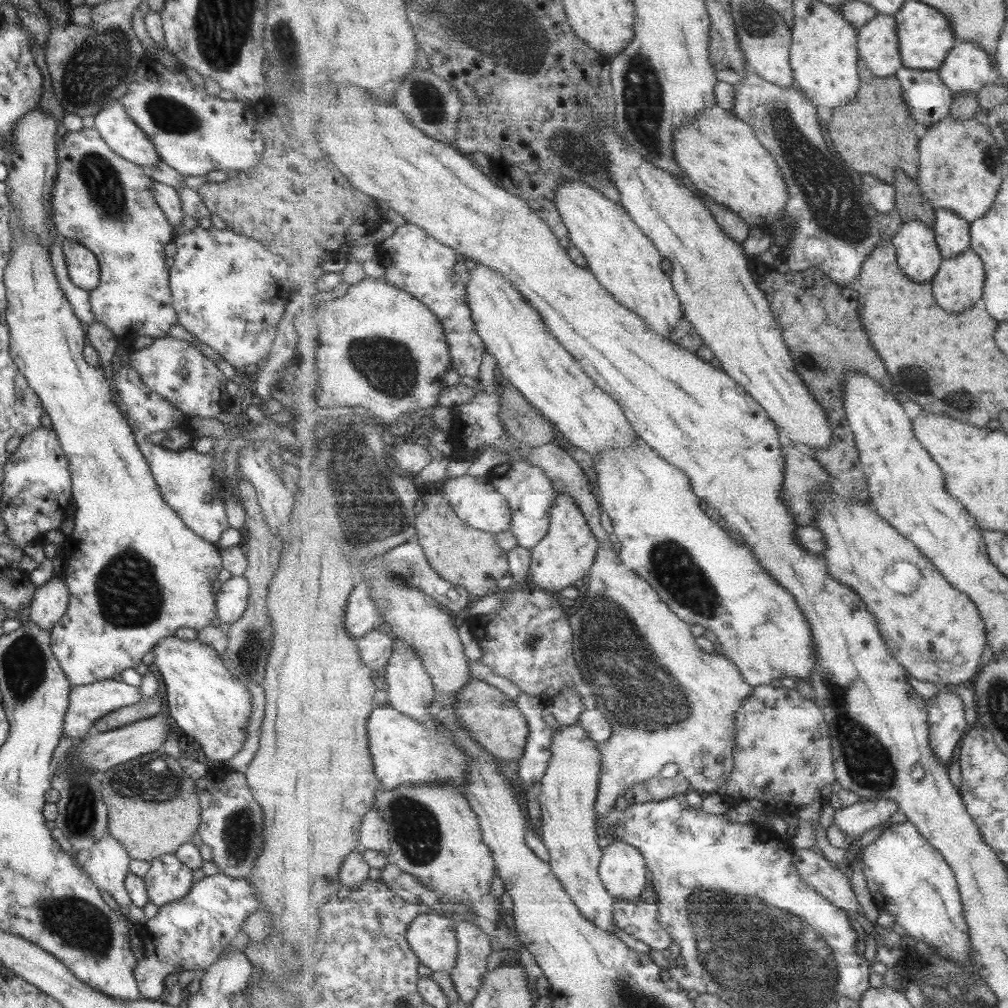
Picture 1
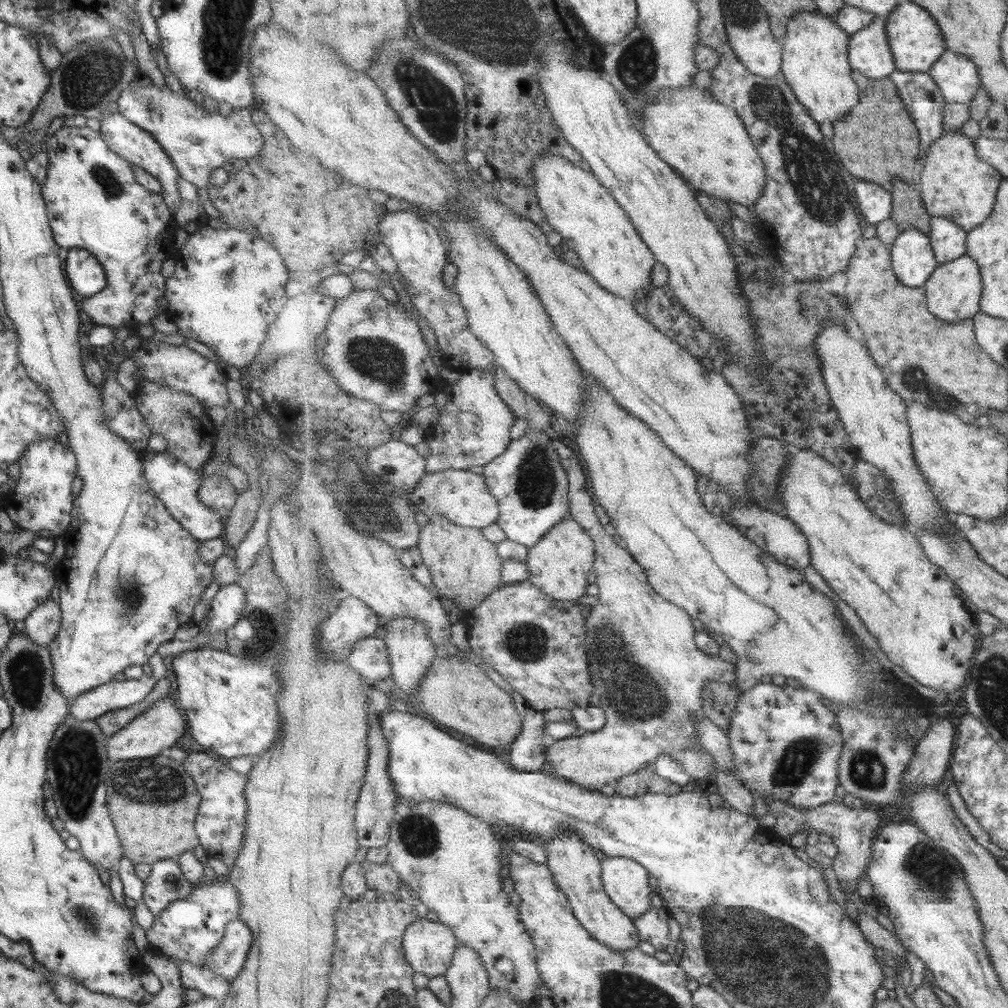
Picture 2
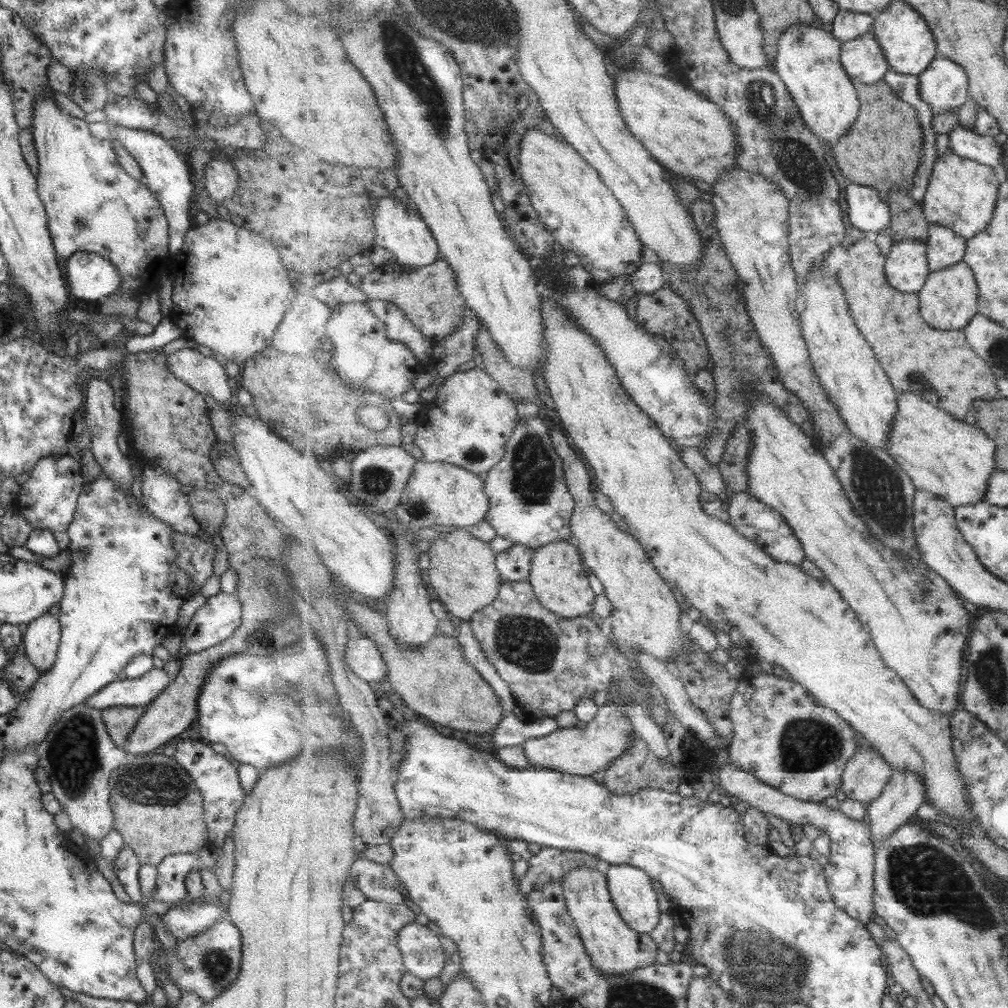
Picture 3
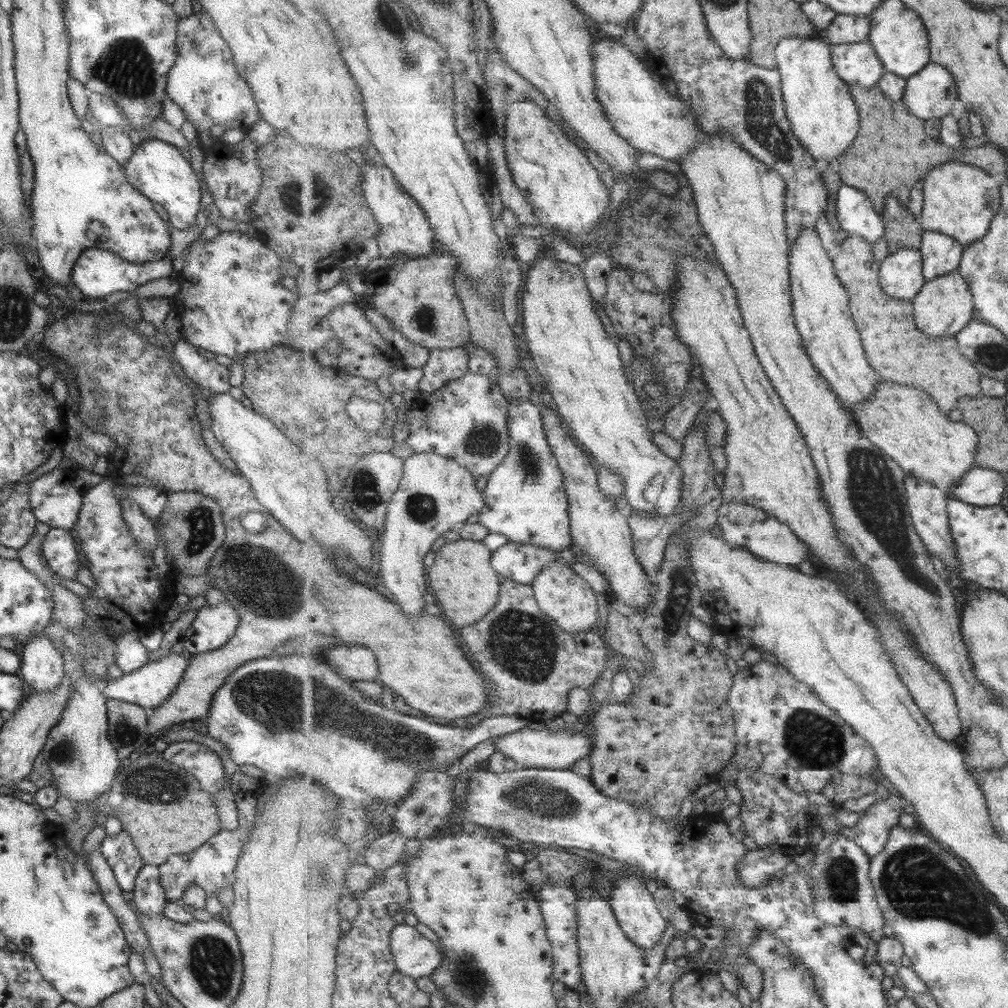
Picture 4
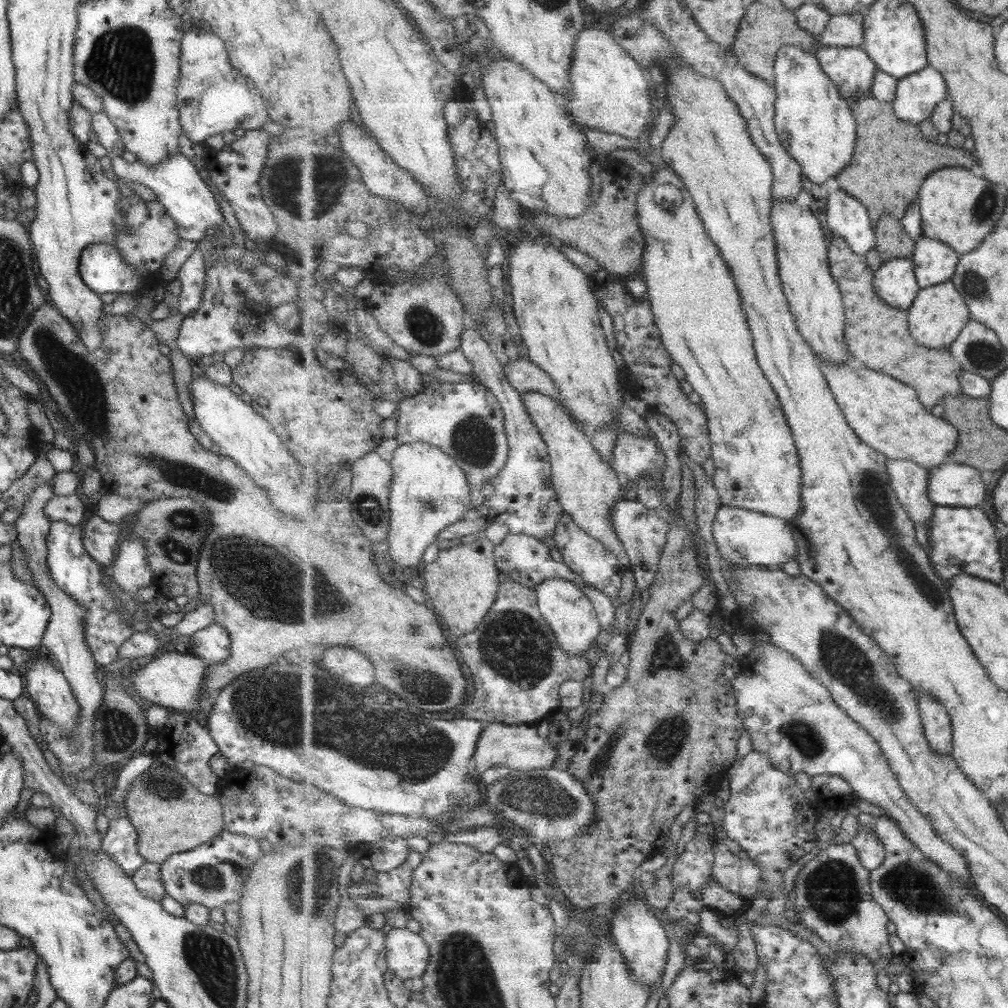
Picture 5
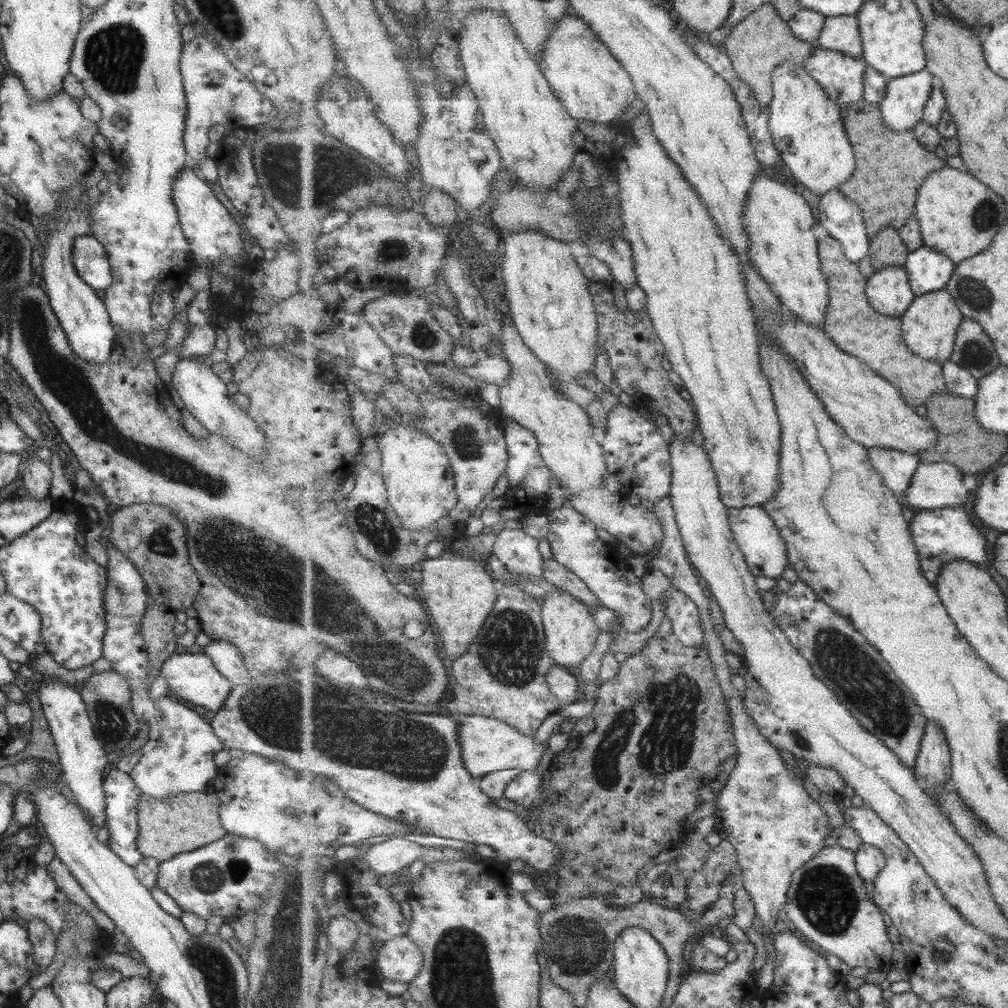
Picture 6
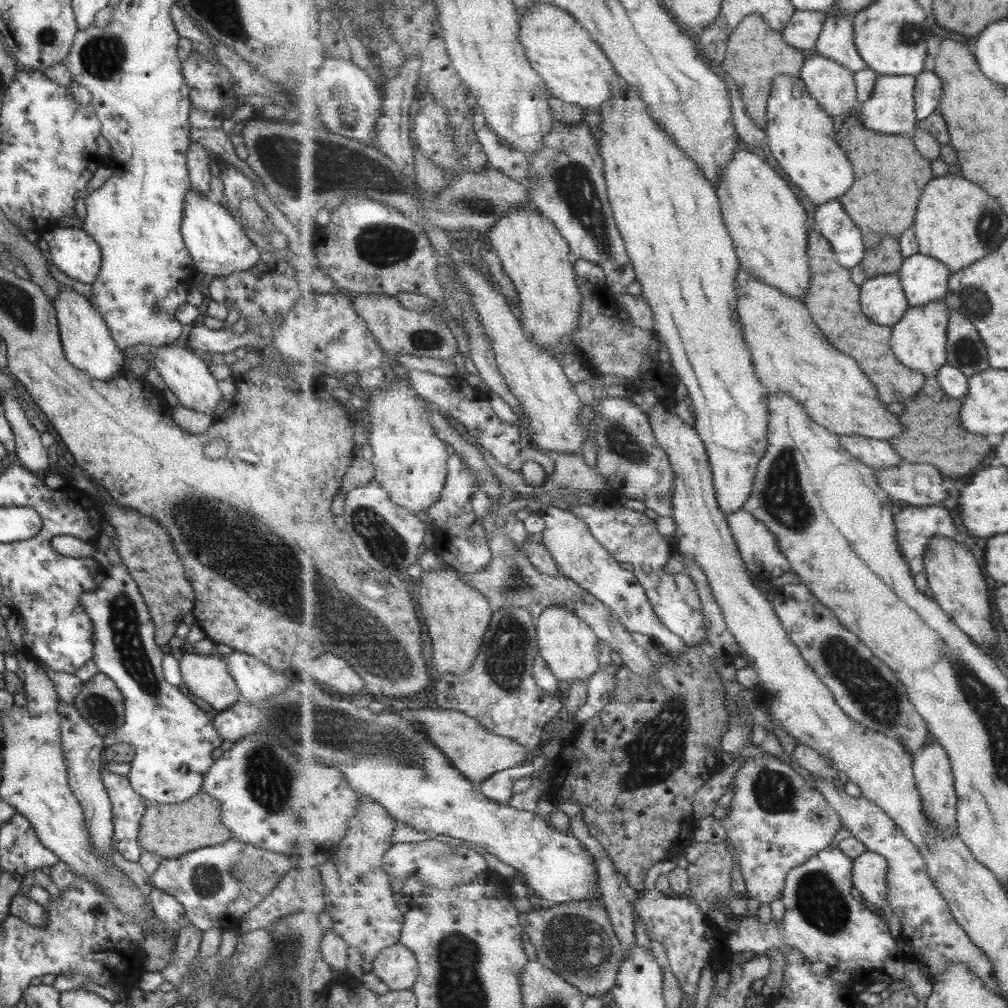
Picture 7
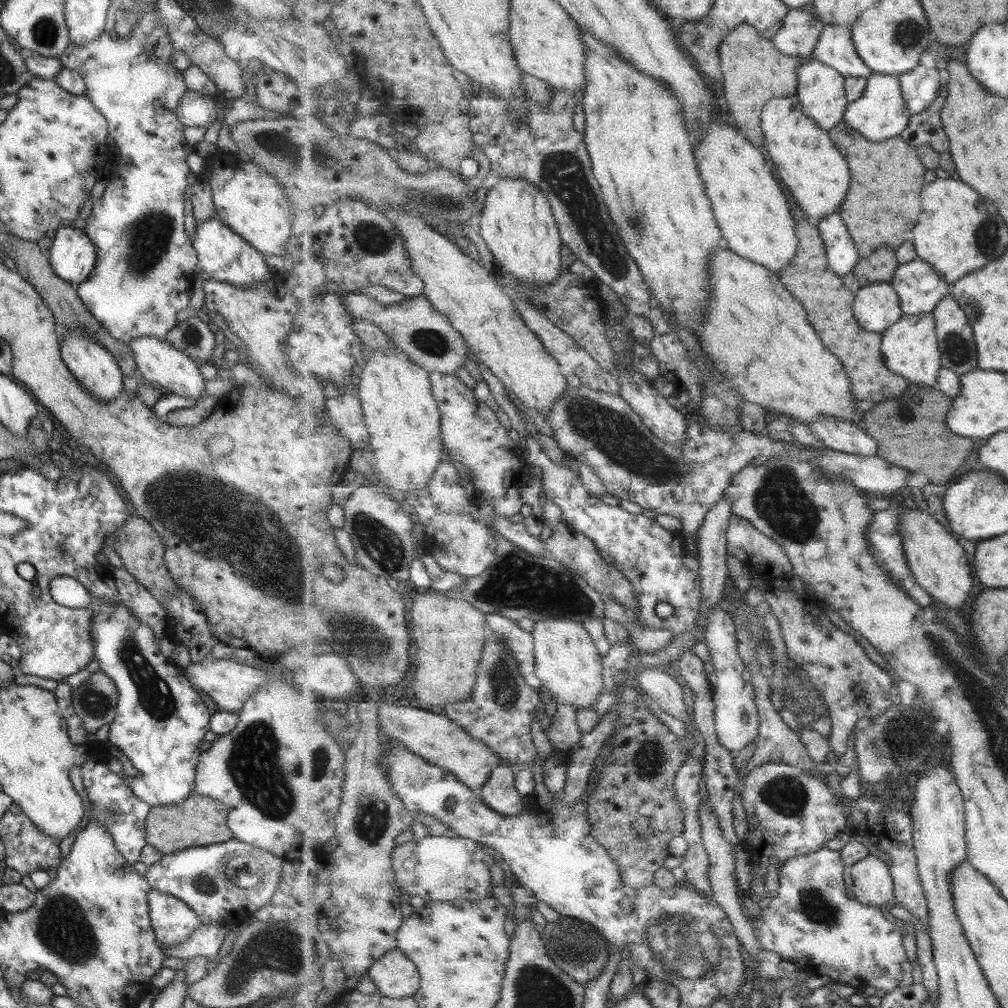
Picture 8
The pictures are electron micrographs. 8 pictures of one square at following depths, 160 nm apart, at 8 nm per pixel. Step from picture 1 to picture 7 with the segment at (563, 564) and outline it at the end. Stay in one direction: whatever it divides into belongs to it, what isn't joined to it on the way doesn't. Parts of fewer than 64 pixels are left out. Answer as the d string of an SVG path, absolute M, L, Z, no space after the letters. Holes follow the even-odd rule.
M549 606L542 611L536 620L540 644L540 656L546 660L552 674L568 688L574 682L592 678L601 669L600 638L593 629L575 611L564 606Z

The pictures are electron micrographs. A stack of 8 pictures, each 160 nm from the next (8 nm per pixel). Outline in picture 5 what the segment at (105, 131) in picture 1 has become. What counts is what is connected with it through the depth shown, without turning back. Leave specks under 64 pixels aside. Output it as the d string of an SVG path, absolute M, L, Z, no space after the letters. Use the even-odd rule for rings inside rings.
M181 153L172 154L165 162L147 168L137 160L127 163L120 156L110 156L110 166L118 178L125 178L129 182L143 184L153 191L158 201L163 205L167 214L177 225L178 237L182 240L199 242L202 238L215 234L224 218L216 197L216 192L207 182L203 173L195 170L191 161Z

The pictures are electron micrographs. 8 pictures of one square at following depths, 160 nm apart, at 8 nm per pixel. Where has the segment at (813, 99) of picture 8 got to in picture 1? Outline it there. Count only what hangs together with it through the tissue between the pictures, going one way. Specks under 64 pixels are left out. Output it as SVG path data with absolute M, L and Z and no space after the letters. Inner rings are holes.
M879 13L858 29L858 51L875 76L887 78L896 75L904 66L896 17Z

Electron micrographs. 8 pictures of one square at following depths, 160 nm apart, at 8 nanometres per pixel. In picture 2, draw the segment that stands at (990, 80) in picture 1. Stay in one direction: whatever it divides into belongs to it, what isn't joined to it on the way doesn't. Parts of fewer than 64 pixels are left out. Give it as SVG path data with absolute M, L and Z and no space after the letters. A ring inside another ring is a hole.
M946 50L944 55L933 65L933 68L928 73L941 87L943 97L948 103L967 104L973 100L977 90L982 88L979 67L969 56L953 52L952 50Z

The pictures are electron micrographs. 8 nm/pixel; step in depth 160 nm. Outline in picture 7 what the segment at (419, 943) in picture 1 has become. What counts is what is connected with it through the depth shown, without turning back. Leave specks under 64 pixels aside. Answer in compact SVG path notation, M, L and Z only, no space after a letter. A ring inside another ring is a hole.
M400 942L384 948L372 962L372 972L393 990L409 990L420 975L420 964L415 953Z

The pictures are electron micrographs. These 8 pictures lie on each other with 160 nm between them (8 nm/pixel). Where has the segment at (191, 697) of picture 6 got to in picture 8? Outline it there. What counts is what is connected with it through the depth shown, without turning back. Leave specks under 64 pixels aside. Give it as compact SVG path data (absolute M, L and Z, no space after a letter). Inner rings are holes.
M206 658L201 662L193 662L181 669L181 673L192 684L194 689L205 692L211 700L217 704L221 711L238 714L246 700L251 698L260 686L268 682L268 676L262 671L262 667L255 669L248 665L242 665L227 658Z

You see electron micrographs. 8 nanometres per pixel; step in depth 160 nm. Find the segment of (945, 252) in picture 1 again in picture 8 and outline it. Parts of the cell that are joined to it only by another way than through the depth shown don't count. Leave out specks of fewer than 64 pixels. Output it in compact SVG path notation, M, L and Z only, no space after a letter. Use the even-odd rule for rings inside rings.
M922 258L899 266L891 283L901 298L906 317L933 313L951 292L951 285Z

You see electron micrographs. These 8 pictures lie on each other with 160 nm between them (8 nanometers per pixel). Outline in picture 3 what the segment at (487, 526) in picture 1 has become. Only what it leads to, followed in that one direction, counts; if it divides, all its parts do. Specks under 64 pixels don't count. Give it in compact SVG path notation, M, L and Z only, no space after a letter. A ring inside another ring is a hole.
M419 460L406 486L401 504L394 509L396 516L392 521L408 524L417 530L419 528L447 529L453 527L466 529L468 526L485 521L485 517L488 515L490 498L484 488L484 481L477 476L477 473L471 472L469 469L446 462L432 463Z

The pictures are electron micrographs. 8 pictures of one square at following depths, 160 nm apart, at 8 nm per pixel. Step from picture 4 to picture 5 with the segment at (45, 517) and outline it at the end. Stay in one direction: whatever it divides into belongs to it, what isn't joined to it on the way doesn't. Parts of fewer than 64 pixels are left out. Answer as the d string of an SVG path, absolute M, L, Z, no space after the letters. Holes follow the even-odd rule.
M52 492L52 497L43 509L45 516L51 521L63 521L71 526L79 526L85 516L85 508L76 493L67 496L57 496Z

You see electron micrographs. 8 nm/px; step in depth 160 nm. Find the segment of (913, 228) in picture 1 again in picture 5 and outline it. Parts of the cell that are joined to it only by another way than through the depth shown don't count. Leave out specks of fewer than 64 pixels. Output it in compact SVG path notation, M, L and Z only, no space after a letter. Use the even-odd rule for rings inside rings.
M895 258L883 263L874 276L875 292L885 303L909 311L921 288L912 258Z

